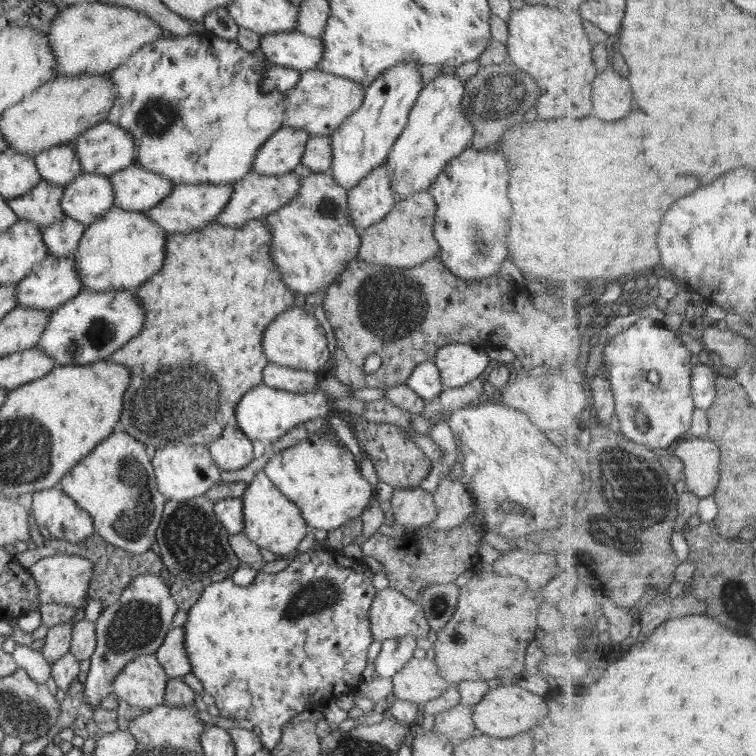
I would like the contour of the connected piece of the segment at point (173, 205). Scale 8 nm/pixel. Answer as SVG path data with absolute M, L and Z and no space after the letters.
M232 183L225 184L178 184L166 195L166 198L158 205L144 211L144 214L158 224L166 234L176 233L186 234L192 230L201 229L209 223L214 222L222 209L226 208L226 203L230 201L230 195L234 191Z

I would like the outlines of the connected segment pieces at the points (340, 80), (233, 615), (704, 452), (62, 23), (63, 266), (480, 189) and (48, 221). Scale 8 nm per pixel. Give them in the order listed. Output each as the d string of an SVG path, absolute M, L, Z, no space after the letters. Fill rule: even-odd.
M312 69L301 72L300 81L286 94L283 126L306 130L311 136L330 135L332 131L351 116L363 103L365 91L362 85L352 79Z
M329 545L327 548L329 549L308 550L305 553L294 554L290 557L288 567L284 570L276 574L258 572L255 580L248 587L234 584L229 576L222 582L214 582L210 586L206 586L197 602L189 608L188 619L183 626L184 648L186 648L186 654L190 660L191 672L202 682L206 699L215 703L224 718L250 720L253 726L260 728L263 746L271 750L278 744L286 722L294 716L298 716L300 712L309 710L316 699L318 702L322 702L322 700L332 702L335 696L357 691L362 682L362 672L367 665L369 647L374 644L370 630L370 618L368 618L370 605L377 592L372 585L374 573L364 562L346 557L338 549L332 550Z
M694 437L682 441L676 455L687 464L687 484L698 497L714 496L722 484L722 454L714 439Z
M103 1L61 8L47 32L56 60L56 77L109 73L138 49L166 36L160 24L146 14Z
M48 255L18 283L15 300L17 307L54 313L62 304L74 299L82 290L82 282L72 256Z
M468 146L448 162L428 191L437 204L434 238L440 245L438 257L454 276L464 282L491 279L508 258L508 218L512 214L506 198L508 164L498 152L482 152Z
M41 180L29 193L7 199L7 202L20 220L24 218L45 228L65 217L60 206L62 193L64 193L64 186L54 186L46 180Z

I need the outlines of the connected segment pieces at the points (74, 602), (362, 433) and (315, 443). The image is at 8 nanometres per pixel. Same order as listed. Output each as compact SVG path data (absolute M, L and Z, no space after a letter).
M56 554L38 559L30 568L30 573L38 586L38 601L41 605L64 604L75 609L86 606L86 596L94 575L94 563L80 555Z
M350 412L342 413L342 416L354 433L360 451L370 454L376 476L380 482L386 482L394 489L412 490L420 486L421 481L432 469L433 462L418 449L418 446L412 442L402 428L389 423L368 422L363 416Z
M318 433L310 440L301 440L294 448L286 448L274 453L263 468L266 476L274 483L280 492L298 506L304 522L311 530L332 530L346 524L354 517L360 517L365 506L372 499L374 490L372 485L366 481L360 472L360 466L356 464L354 455L342 442L332 442Z

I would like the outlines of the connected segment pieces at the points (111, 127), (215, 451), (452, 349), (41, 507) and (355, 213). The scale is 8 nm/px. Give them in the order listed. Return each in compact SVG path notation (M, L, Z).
M102 121L79 135L74 142L84 173L110 176L134 164L138 150L134 138L114 122Z
M235 420L226 425L222 435L208 445L214 464L220 470L238 470L254 459L250 438L243 434Z
M450 344L441 347L432 358L439 369L441 386L458 389L477 380L490 362L488 354L469 344Z
M59 486L33 493L30 508L34 524L49 529L55 539L68 540L73 545L94 534L94 520L83 508L80 508Z
M385 161L347 191L350 224L359 232L380 222L396 204L396 194L390 181L392 178L388 174L388 162Z

